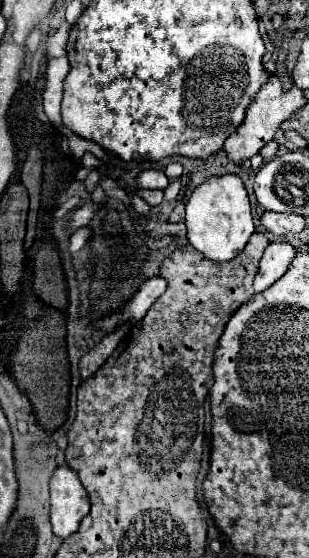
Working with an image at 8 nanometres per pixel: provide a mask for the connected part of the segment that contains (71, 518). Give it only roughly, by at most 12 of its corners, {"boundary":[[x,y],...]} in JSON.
{"boundary":[[74,470],[50,480],[50,522],[66,540],[90,512]]}

